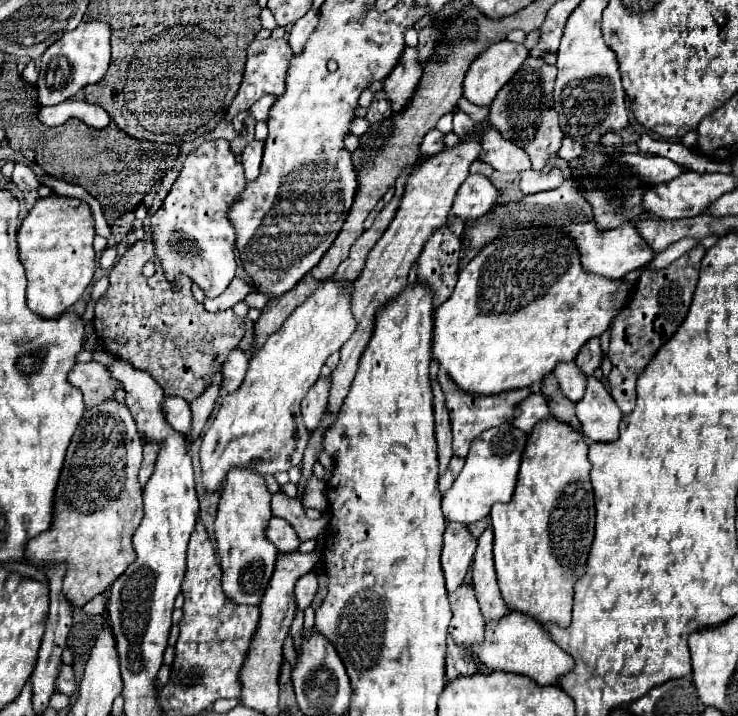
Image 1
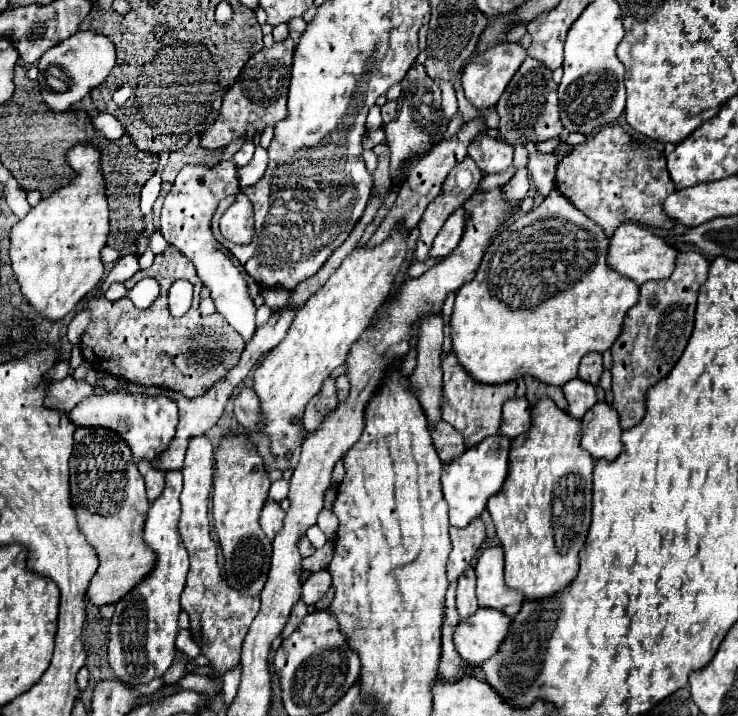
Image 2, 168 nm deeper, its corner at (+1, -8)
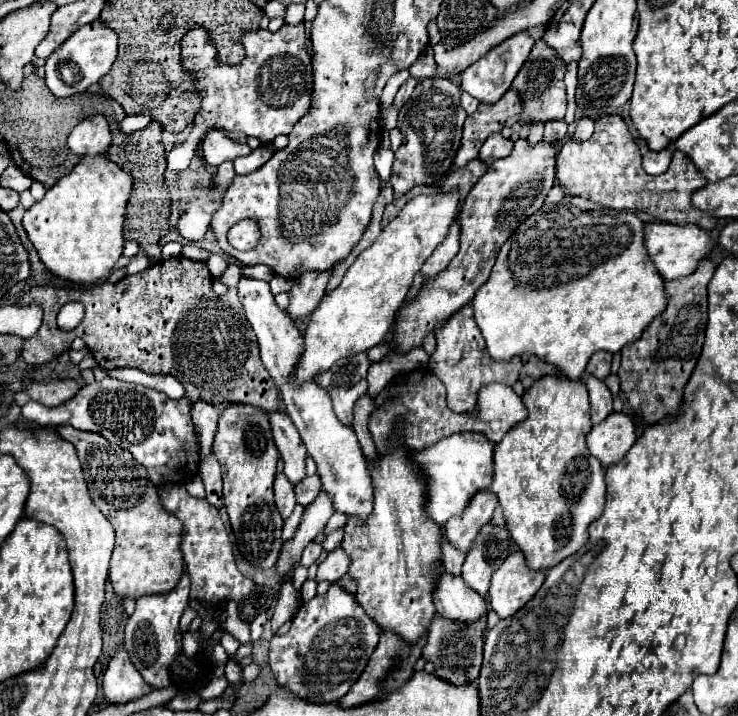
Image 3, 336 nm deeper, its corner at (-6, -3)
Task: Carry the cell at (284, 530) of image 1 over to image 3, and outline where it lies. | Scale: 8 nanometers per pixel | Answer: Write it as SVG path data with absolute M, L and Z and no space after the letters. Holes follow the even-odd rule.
M279 472L275 476L275 504L277 510L281 512L283 520L287 520L295 508L295 492L293 492L293 484L285 478L283 472Z

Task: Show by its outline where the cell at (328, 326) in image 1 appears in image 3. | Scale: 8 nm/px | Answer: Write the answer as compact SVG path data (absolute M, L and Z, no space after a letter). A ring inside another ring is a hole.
M439 192L433 196L415 196L409 200L399 216L383 228L379 238L359 254L347 270L343 282L333 292L325 294L315 308L309 326L303 332L305 352L293 376L293 384L313 380L315 374L329 370L339 358L369 350L383 342L393 318L403 304L415 274L433 250L447 238L451 224L459 214L459 192Z

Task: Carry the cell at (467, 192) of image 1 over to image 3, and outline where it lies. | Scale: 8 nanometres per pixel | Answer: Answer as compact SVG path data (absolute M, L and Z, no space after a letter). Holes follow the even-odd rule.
M455 222L449 230L449 238L445 238L445 242L441 246L437 246L437 250L423 264L423 268L421 268L423 282L435 278L441 270L445 270L449 266L451 258L457 254L457 250L459 250L459 224Z

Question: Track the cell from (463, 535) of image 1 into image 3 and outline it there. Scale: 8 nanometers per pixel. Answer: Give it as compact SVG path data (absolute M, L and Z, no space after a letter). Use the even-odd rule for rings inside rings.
M479 490L477 494L473 494L463 514L451 518L445 524L445 534L449 542L459 546L459 550L469 552L469 546L473 544L477 530L491 520L495 506L497 506L497 496L491 490Z

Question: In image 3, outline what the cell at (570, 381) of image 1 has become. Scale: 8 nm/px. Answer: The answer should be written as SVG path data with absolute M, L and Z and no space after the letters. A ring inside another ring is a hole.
M587 376L585 384L589 390L589 400L591 400L591 422L599 424L613 412L613 396L603 380Z

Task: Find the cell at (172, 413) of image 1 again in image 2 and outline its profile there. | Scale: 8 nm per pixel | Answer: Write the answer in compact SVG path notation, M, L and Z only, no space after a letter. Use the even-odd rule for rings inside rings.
M108 393L108 395L92 395L90 399L84 399L78 403L78 407L70 413L70 419L76 425L88 425L88 427L110 427L126 439L126 443L132 449L134 461L140 459L152 461L158 451L166 449L166 443L174 437L176 425L178 425L178 407L174 401L166 397L144 397L144 395L120 395L120 393Z

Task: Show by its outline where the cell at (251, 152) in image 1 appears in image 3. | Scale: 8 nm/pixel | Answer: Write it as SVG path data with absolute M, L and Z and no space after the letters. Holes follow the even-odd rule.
M209 130L201 142L201 150L205 162L211 166L219 166L225 160L235 160L239 156L251 154L251 148L247 144L229 140L221 130Z

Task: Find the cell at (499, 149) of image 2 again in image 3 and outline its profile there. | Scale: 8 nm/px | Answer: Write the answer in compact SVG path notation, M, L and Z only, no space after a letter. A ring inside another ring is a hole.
M497 132L497 134L491 134L491 136L483 142L481 152L479 152L479 158L481 158L485 164L491 164L491 162L495 162L495 160L499 160L499 158L509 156L511 150L513 150L513 142L507 140L507 138L503 138L503 136Z

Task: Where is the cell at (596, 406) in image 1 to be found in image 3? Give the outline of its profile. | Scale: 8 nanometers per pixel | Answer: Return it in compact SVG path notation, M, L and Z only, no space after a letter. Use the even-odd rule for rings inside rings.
M613 412L605 422L593 426L587 436L587 446L591 454L603 464L603 468L617 464L635 444L635 426L627 414Z

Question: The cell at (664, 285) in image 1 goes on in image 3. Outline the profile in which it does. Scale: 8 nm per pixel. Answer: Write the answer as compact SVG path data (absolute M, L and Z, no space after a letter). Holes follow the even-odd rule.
M703 260L699 262L699 270L695 270L695 274L689 276L681 276L677 280L669 280L665 282L665 290L667 290L667 298L669 304L665 308L665 312L655 318L655 322L649 324L649 328L643 332L643 336L633 342L627 344L621 350L621 368L619 368L619 378L621 378L621 390L627 396L629 406L637 412L637 416L643 422L649 424L657 424L663 418L675 418L681 410L683 404L683 388L689 382L697 360L701 356L701 348L703 348L703 340L705 340L705 326L707 326L707 284L711 280L715 272L715 266L711 260Z

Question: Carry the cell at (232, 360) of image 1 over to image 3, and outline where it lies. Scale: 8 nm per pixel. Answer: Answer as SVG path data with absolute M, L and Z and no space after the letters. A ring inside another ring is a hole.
M283 412L269 414L269 420L273 426L275 444L285 462L285 476L289 478L291 484L299 484L307 476L305 474L305 454L307 454L305 444L301 442L299 432L293 426L293 422Z

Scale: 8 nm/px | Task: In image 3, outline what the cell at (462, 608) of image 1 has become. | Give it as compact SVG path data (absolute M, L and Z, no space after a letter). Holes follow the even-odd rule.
M489 522L479 530L471 550L467 552L461 576L481 596L487 594L493 572L511 552L507 544L507 532L509 530L505 526L495 526Z

